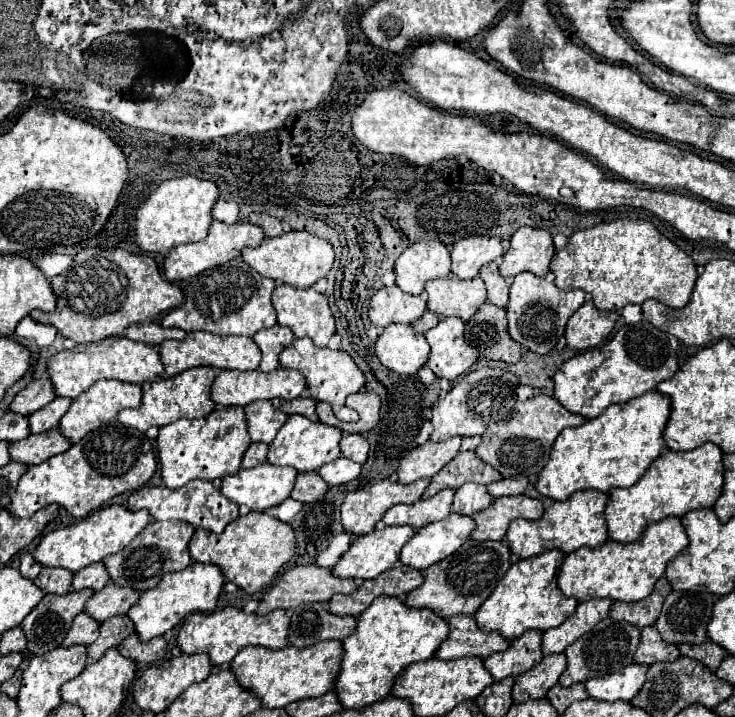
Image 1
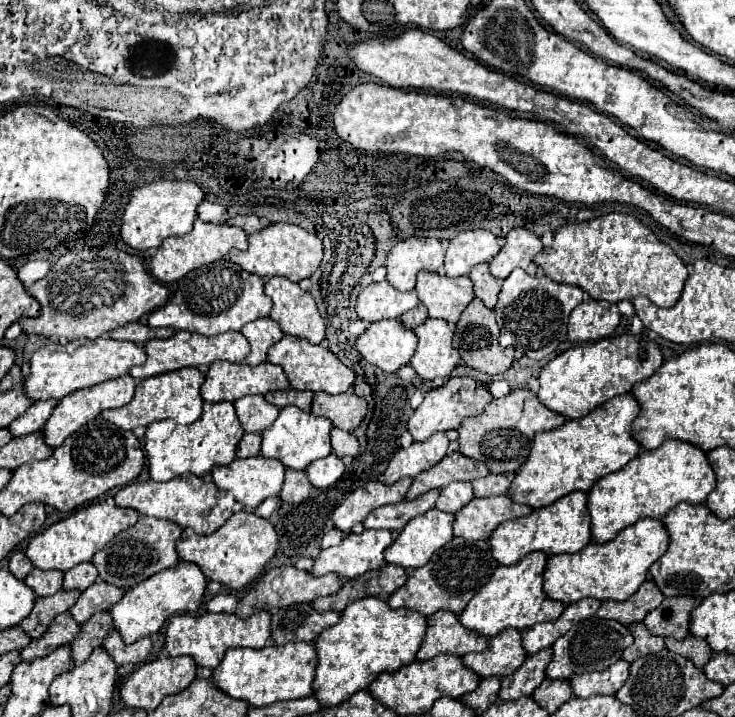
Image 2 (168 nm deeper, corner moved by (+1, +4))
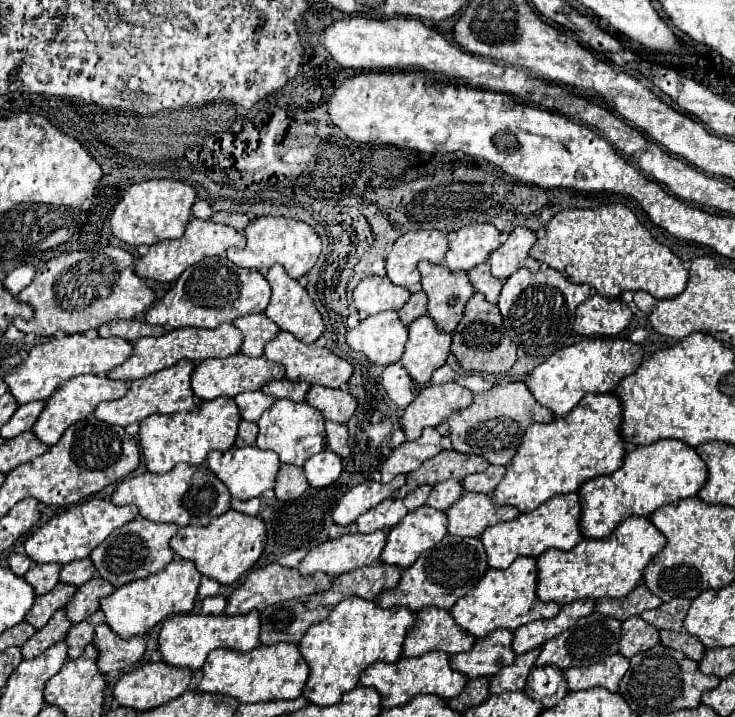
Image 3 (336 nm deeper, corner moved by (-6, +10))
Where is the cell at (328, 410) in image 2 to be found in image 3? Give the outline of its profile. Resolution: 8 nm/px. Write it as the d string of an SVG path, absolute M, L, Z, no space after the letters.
M311 386L305 402L325 416L325 420L345 424L355 412L357 400L347 390L331 390L323 386Z

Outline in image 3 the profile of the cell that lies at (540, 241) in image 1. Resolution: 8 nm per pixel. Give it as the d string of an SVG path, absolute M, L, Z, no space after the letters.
M515 228L507 242L489 254L491 274L499 280L507 280L519 268L539 272L539 262L529 258L529 248L535 244L535 240L537 236L529 228Z

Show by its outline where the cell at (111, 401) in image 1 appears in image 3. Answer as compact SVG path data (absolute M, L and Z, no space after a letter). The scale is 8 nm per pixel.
M77 376L77 378L69 378L63 386L59 386L51 398L45 400L45 408L39 414L35 426L33 426L33 434L37 436L37 440L41 440L43 444L51 446L55 444L61 434L75 422L79 422L81 418L89 416L99 402L105 400L119 400L121 396L125 396L127 392L127 384L121 380L109 380L107 376Z

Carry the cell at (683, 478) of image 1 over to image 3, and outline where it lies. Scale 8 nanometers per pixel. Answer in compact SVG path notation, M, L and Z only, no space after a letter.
M659 440L649 446L637 446L625 454L619 470L609 476L591 478L577 490L581 502L581 534L595 540L607 538L607 534L611 534L615 526L631 514L647 518L665 504L675 504L681 498L695 496L695 492L705 484L705 478L705 462L701 462L697 452L681 440Z

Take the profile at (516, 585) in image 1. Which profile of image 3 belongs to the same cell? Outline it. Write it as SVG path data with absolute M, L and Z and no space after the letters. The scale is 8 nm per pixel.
M517 558L507 570L487 570L485 576L477 582L477 586L455 602L455 606L451 608L451 616L455 624L461 626L463 632L475 638L483 638L485 634L497 628L515 630L527 622L557 616L559 608L555 602L541 602L537 598L535 580L537 580L537 564L533 558Z

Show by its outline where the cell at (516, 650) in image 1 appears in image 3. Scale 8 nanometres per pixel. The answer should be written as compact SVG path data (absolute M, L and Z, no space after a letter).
M493 630L485 638L477 640L471 650L449 656L449 666L469 680L473 678L489 678L497 674L501 668L513 662L513 648L511 648L513 634L509 630Z

